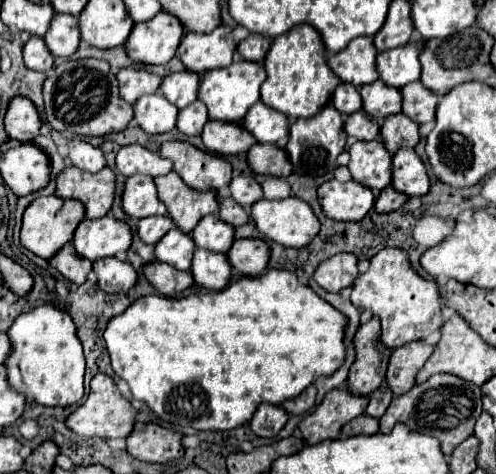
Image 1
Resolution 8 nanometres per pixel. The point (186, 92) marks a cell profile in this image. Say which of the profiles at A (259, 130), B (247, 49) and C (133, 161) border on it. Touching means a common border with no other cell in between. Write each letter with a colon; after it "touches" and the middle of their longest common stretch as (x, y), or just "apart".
A: apart
B: apart
C: apart

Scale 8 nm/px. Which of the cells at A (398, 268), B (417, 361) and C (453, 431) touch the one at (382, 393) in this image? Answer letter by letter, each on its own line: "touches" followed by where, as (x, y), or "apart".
A: apart
B: touches (390, 388)
C: touches (386, 408)

